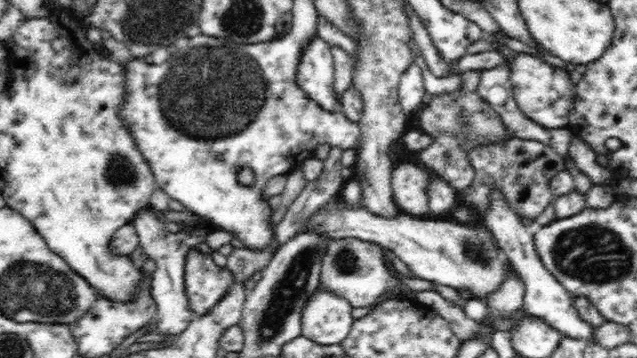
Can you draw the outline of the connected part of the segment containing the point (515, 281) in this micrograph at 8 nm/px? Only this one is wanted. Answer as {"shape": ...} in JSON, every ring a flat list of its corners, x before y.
{"shape":[[515,274,515,278,509,276,507,282,489,295,483,298,484,303,489,307,490,314,494,320,499,318,507,318,511,316,515,310,523,309,523,298,525,294,525,283,521,281,521,277]]}

